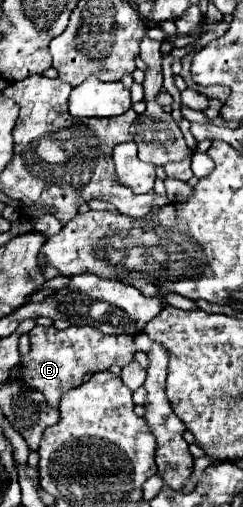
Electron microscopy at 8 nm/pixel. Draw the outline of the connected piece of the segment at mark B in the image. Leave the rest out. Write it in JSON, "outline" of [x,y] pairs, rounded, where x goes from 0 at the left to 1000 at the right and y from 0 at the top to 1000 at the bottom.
{"outline":[[[148,641],[123,653],[123,677],[132,688],[115,700],[82,704],[82,724],[99,728],[91,751],[115,767],[173,771],[198,799],[239,803],[247,783],[337,759],[337,748],[354,736],[395,736],[395,732],[436,732],[461,720],[519,724],[560,696],[551,684],[551,661],[428,661],[403,649],[379,649],[362,641],[346,645],[280,645],[263,653],[230,645],[173,645]]]}

